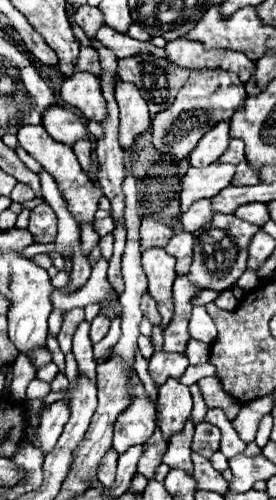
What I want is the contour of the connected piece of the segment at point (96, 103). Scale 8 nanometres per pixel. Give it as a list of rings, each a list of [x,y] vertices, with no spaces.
[[[74,72],[72,76],[64,78],[60,96],[66,104],[78,108],[84,118],[88,120],[102,120],[106,114],[106,100],[100,90],[100,82],[94,74],[88,72]]]

